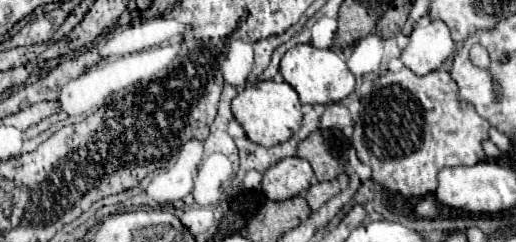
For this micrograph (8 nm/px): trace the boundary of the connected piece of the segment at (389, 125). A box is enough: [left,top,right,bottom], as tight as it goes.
[351,67,489,197]

